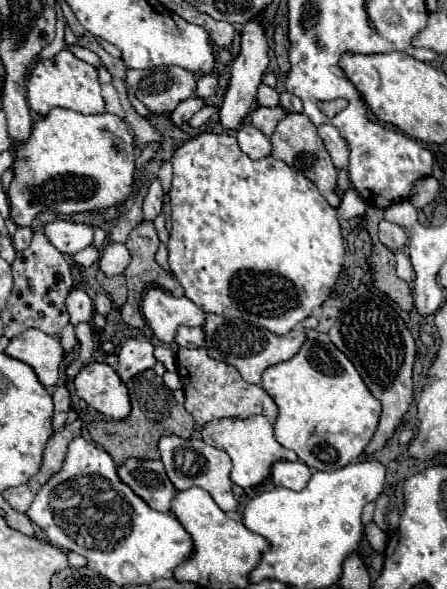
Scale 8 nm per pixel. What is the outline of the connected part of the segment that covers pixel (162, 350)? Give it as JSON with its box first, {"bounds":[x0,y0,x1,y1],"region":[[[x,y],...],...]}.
{"bounds":[155,346,177,372],"region":[[[157,346],[157,348],[155,348],[155,358],[157,358],[157,362],[163,362],[169,372],[175,372],[175,370],[177,370],[177,368],[175,368],[175,352],[173,352],[171,348],[167,348],[167,346]]]}

